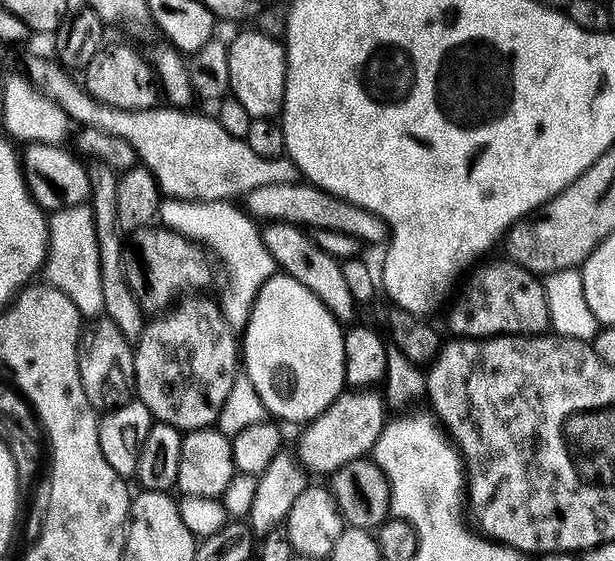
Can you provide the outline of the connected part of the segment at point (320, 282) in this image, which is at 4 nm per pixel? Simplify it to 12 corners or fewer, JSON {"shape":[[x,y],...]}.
{"shape":[[265,224],[283,272],[310,287],[341,323],[358,302],[342,267],[301,226]]}

